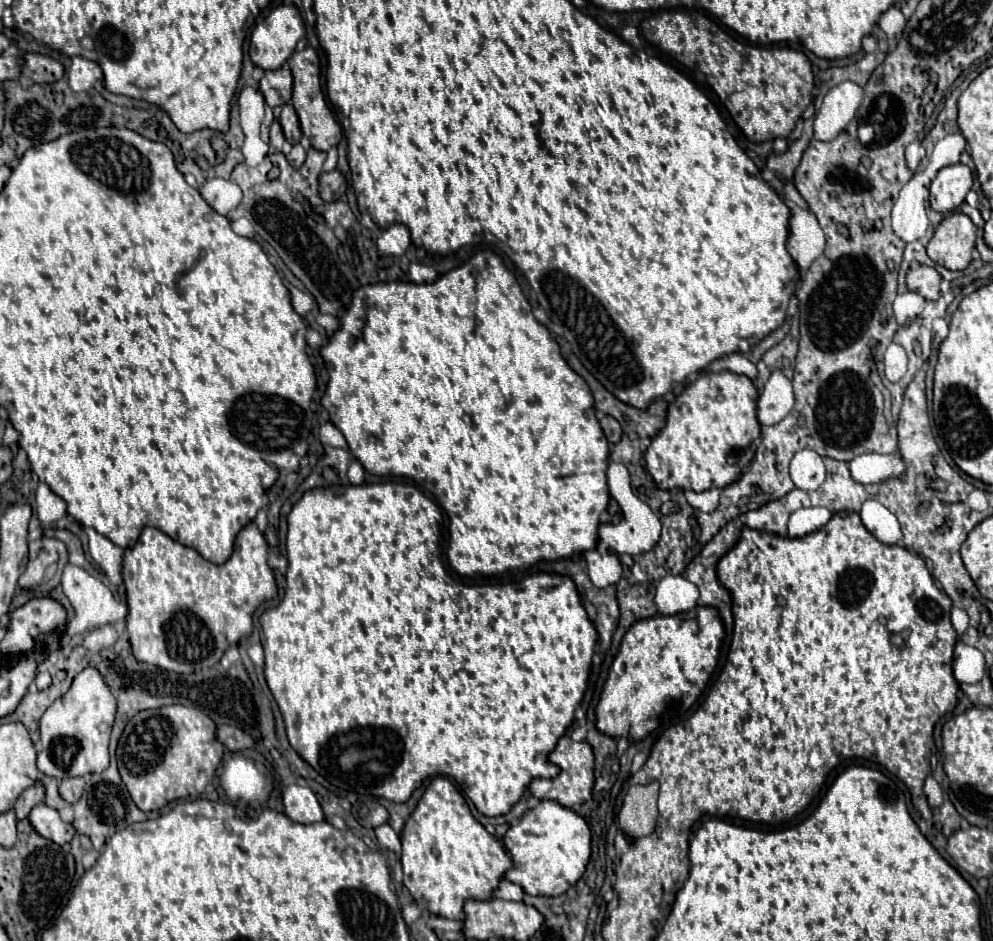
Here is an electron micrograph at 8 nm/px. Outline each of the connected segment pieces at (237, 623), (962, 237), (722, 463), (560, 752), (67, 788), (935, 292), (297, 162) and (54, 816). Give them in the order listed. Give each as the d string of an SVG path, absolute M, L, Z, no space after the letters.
M254 522L240 530L238 548L234 548L230 560L222 566L206 562L196 550L182 546L158 528L144 528L136 546L128 548L124 554L122 578L126 584L126 600L130 610L126 626L136 660L180 674L196 672L218 664L228 646L252 634L254 610L262 602L278 596L274 572L268 566L268 544Z
M962 212L946 216L926 246L928 256L948 270L964 270L972 260L976 226Z
M726 370L720 374L700 376L692 384L688 384L686 390L674 400L674 404L668 406L666 426L652 440L650 448L644 454L646 470L654 478L656 486L660 490L680 488L680 490L704 492L710 488L724 488L736 482L742 468L750 464L756 452L754 440L760 436L760 424L756 420L756 400L758 392L752 380Z
M562 736L556 750L550 754L550 760L562 768L560 776L550 780L532 780L530 792L540 800L556 800L562 806L574 806L576 802L586 802L592 796L594 788L594 752L588 742L574 742L570 736Z
M68 778L68 780L62 780L62 782L60 782L60 796L62 796L66 802L74 804L74 802L78 802L78 798L82 796L84 786L86 786L86 780L84 780L84 778Z
M930 266L910 268L906 274L906 286L912 292L918 292L926 300L938 300L940 296L940 274Z
M294 144L294 146L292 146L292 152L290 152L286 158L288 158L288 162L290 162L294 168L300 168L300 166L304 164L304 160L306 160L306 152L304 152L304 148L302 148L300 144Z
M38 804L36 808L32 808L28 820L32 822L32 826L36 828L36 832L56 844L66 844L74 838L76 828L72 824L62 822L58 810L46 806L46 804Z

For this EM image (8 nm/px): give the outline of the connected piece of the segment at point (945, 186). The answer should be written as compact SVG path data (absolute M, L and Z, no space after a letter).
M966 164L944 166L930 184L930 206L936 212L958 208L972 188L972 170Z

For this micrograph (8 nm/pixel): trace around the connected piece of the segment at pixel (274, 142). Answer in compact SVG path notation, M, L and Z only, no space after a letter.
M274 120L270 124L270 152L280 152L282 150L282 144L284 144L284 132L280 128L280 122Z

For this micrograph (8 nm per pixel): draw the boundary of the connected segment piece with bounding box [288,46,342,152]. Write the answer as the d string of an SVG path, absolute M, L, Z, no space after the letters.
M304 48L304 50L298 50L294 52L294 56L288 60L290 68L292 68L292 76L294 76L294 94L292 94L292 102L294 102L294 108L298 112L298 118L300 118L300 126L302 126L302 132L304 136L310 140L310 144L316 148L316 150L330 150L332 146L336 146L342 138L342 128L340 124L334 120L328 104L326 104L326 98L324 98L324 92L322 92L322 80L320 80L320 56L314 48Z

